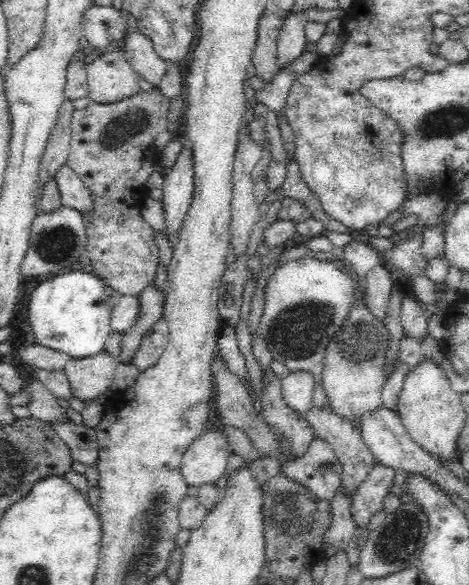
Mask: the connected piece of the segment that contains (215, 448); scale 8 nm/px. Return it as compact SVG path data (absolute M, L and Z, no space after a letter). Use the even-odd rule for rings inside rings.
M210 425L199 438L195 438L185 451L180 468L183 481L191 492L206 485L220 485L223 482L229 458L227 451L228 441L217 426Z

